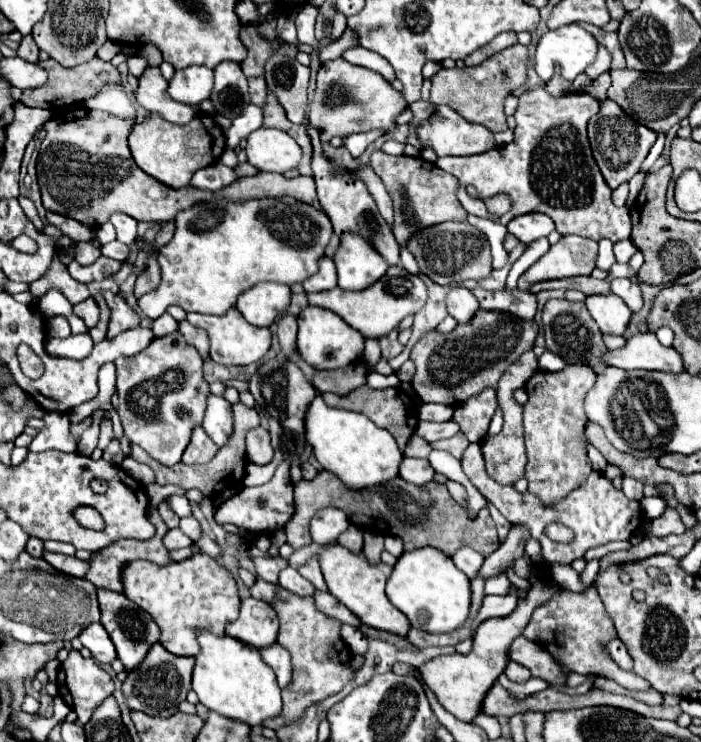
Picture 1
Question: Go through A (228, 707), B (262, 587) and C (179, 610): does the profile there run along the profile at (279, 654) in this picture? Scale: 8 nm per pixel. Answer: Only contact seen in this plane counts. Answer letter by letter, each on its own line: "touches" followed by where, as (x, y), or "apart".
A: touches (271, 669)
B: apart
C: apart

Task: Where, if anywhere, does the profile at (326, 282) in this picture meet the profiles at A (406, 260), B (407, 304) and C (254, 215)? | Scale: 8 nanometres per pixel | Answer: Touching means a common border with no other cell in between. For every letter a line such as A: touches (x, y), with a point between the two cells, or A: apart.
A: apart
B: touches (323, 290)
C: touches (316, 271)

